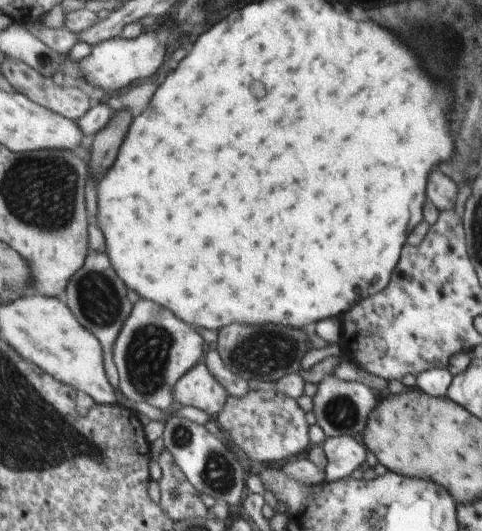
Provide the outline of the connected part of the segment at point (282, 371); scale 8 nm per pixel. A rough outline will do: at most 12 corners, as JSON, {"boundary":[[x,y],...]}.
{"boundary":[[222,328],[226,368],[274,384],[300,372],[313,348],[302,328]]}

